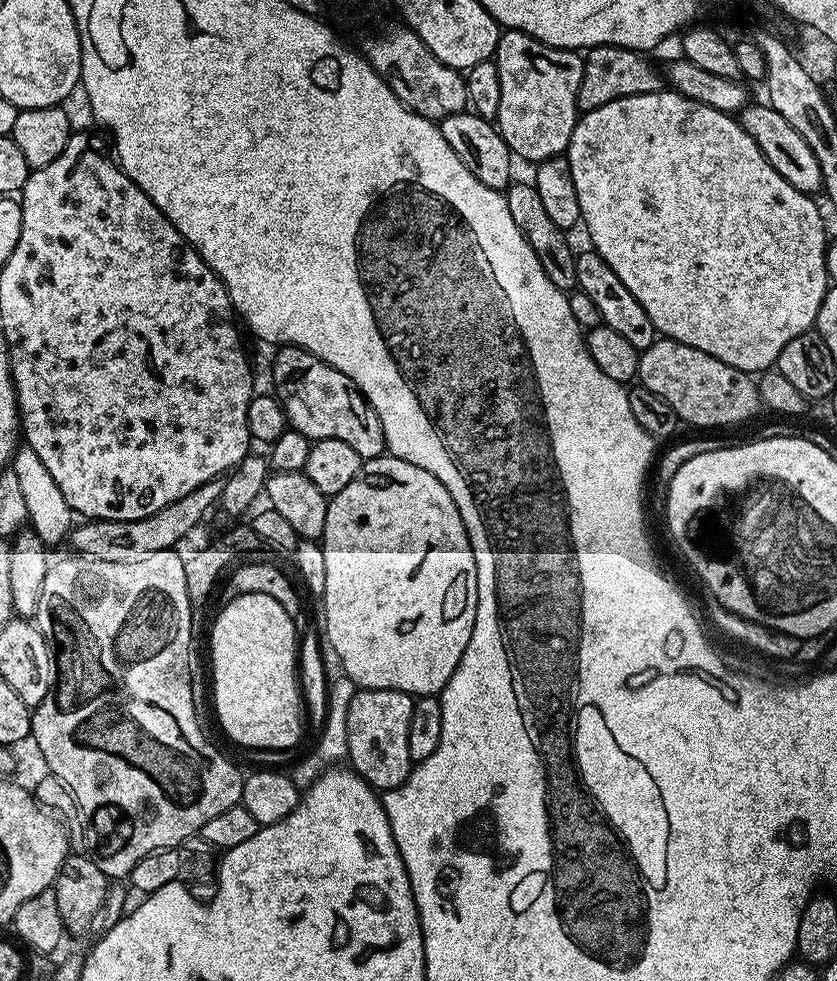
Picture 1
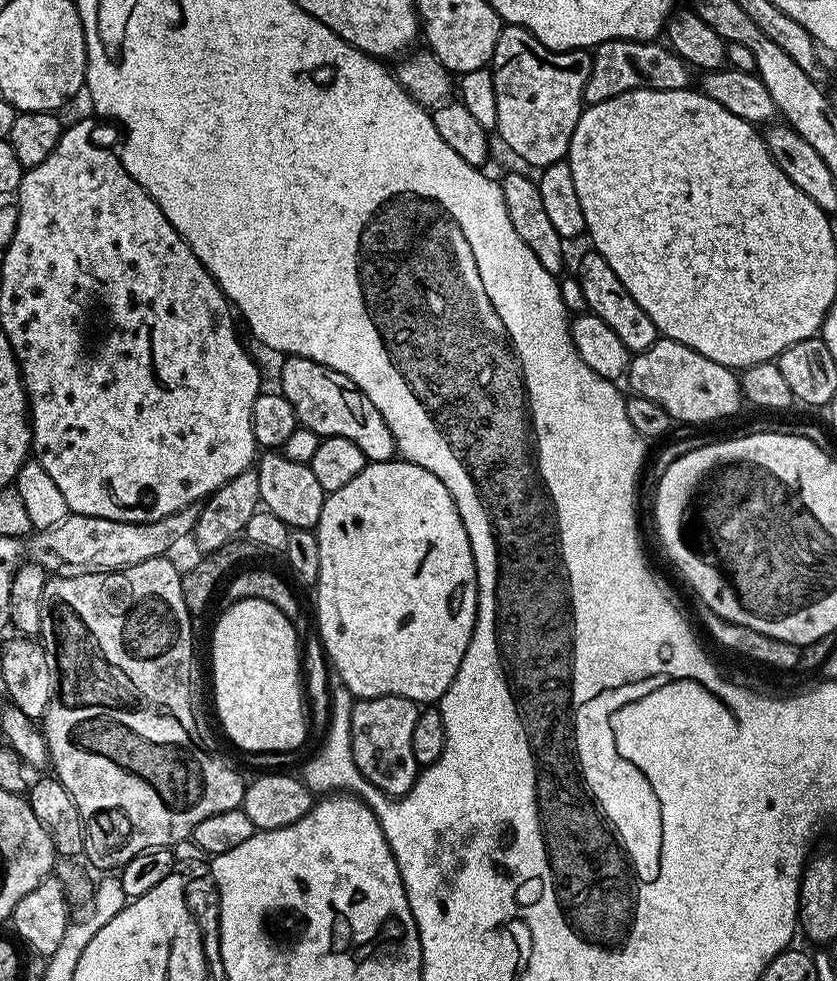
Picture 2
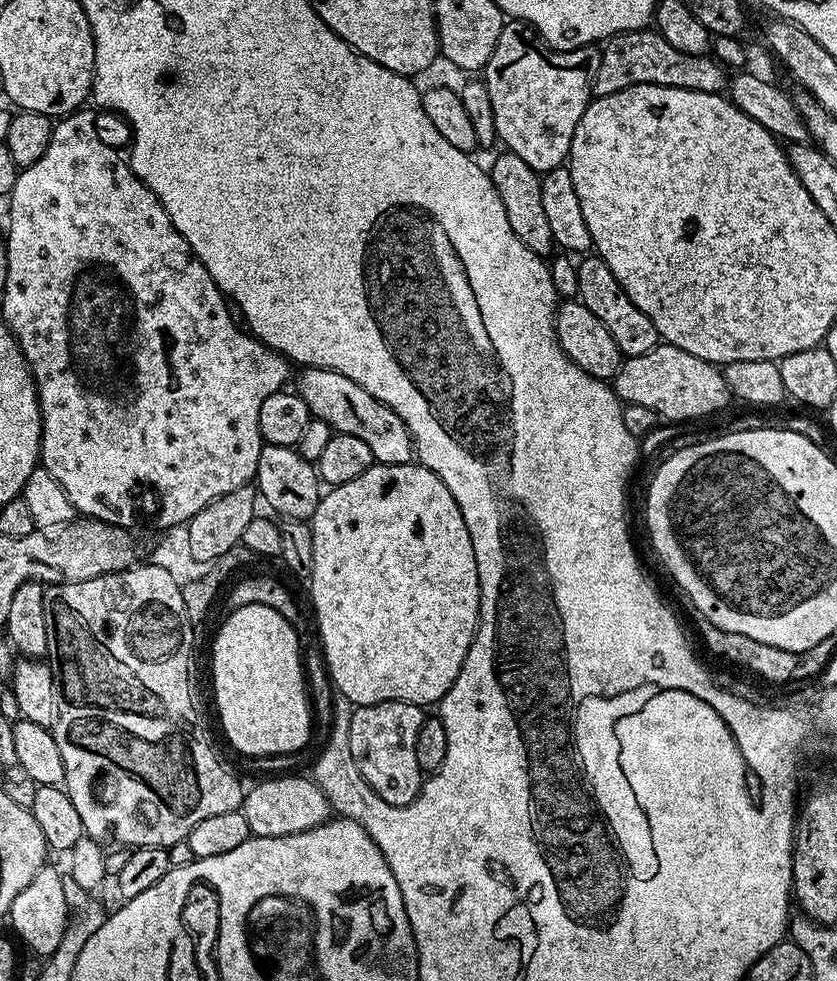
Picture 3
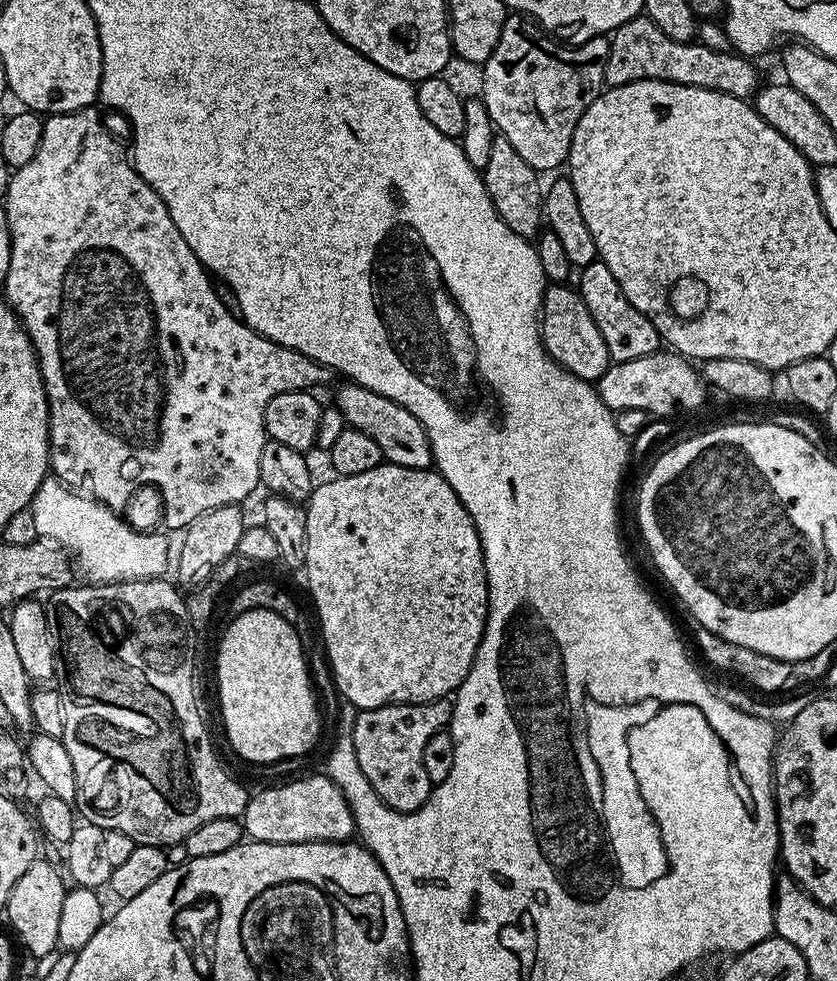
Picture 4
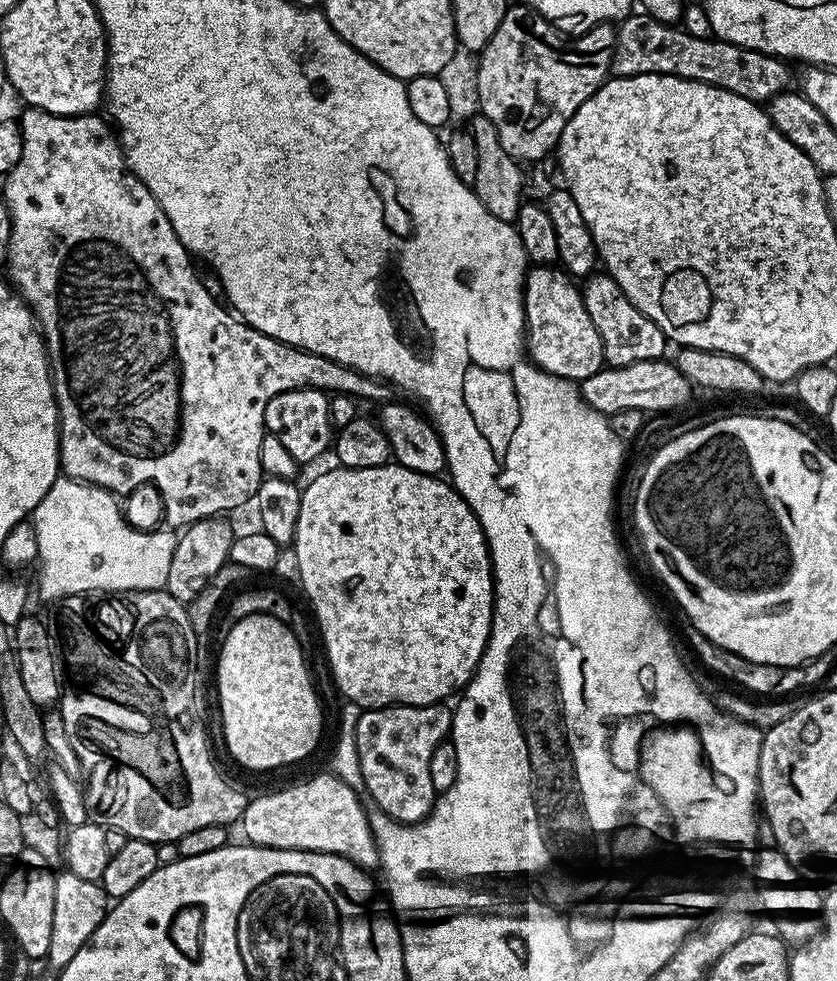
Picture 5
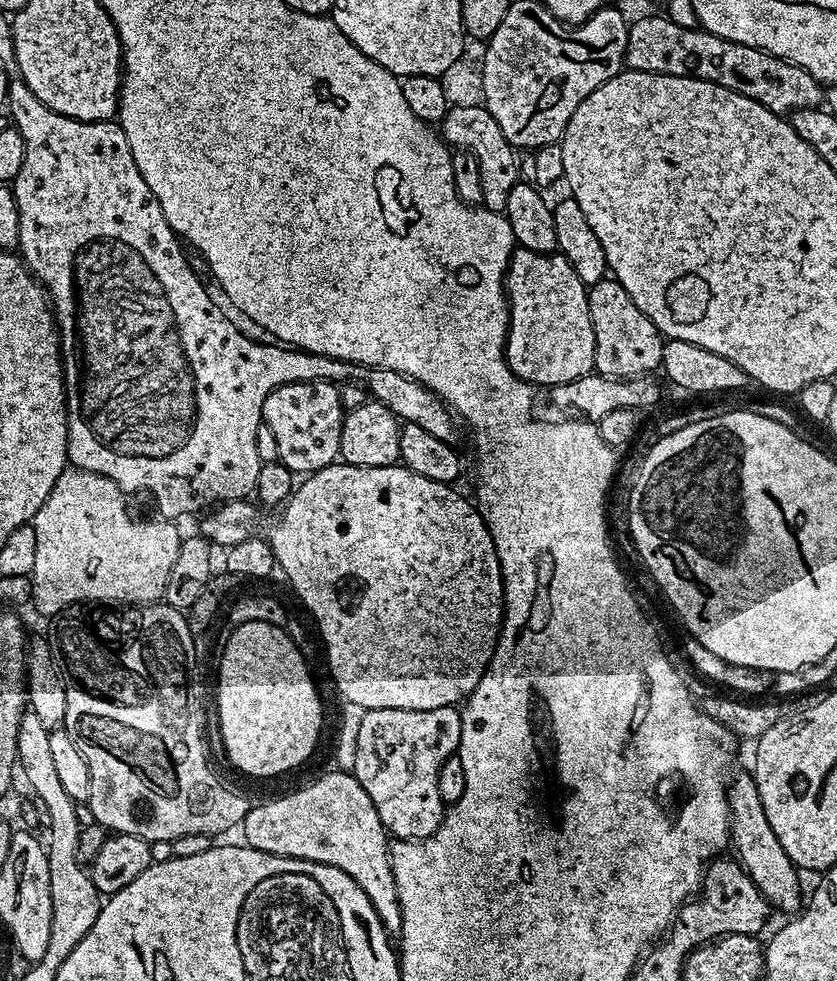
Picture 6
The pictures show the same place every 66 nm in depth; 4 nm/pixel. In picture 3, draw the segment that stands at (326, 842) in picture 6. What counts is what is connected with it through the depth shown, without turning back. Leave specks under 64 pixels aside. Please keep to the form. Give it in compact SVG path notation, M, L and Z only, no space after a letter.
M276 776L247 789L242 811L254 836L285 836L310 830L330 819L330 805L326 794L316 781L304 776Z

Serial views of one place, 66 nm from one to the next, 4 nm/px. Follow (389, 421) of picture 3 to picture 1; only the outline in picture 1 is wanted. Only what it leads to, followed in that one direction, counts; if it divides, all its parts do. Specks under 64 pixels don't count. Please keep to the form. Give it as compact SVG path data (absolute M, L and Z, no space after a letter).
M284 346L272 360L272 384L274 395L284 410L284 419L290 425L291 431L300 432L310 441L325 440L326 438L338 438L338 442L346 442L358 450L361 461L373 460L376 456L385 455L384 431L380 425L380 419L374 409L369 408L368 401L356 390L356 385L342 370L322 362L313 352L307 352L305 348L293 348Z

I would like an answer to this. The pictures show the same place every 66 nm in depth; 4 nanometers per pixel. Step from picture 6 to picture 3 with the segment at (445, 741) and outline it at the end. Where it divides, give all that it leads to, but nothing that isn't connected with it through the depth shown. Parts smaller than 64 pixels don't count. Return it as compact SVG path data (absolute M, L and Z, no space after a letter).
M378 702L377 704L361 704L353 707L348 718L348 752L354 758L354 766L362 774L362 778L382 798L382 802L390 802L390 806L406 806L418 798L420 787L425 782L425 773L418 766L418 754L414 746L418 746L418 730L422 730L426 712L421 705L410 702Z

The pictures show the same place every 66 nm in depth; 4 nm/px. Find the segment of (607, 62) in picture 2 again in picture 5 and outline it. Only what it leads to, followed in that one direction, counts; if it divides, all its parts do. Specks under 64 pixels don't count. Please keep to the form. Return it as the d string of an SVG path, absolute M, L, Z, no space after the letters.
M629 14L616 28L616 49L612 72L618 76L638 74L666 74L687 80L701 80L704 84L730 90L747 100L767 102L789 91L794 72L779 56L734 46L725 40L696 38L683 27L663 24L643 14Z

